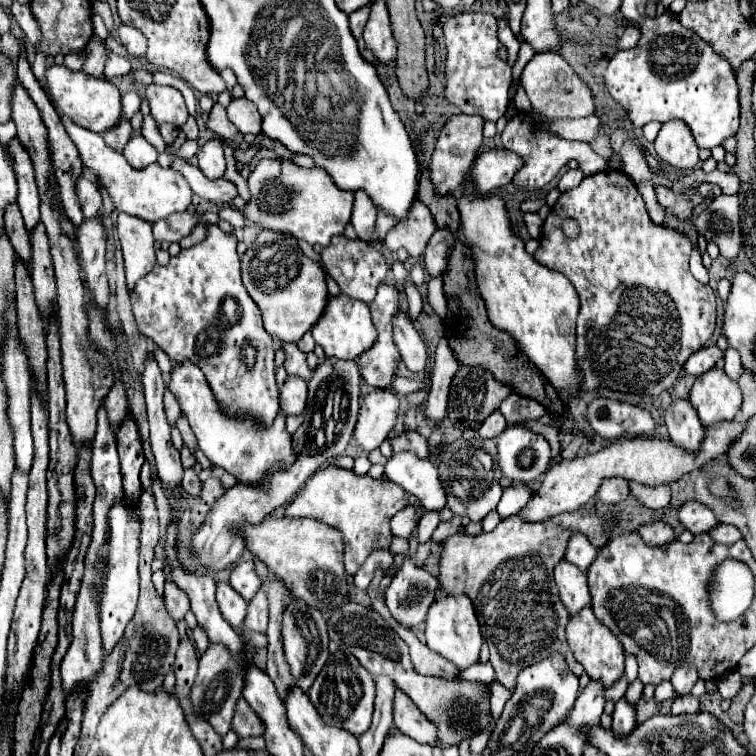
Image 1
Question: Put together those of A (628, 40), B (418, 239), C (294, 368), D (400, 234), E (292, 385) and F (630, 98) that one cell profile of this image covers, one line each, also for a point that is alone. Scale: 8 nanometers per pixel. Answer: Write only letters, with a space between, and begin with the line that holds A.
A
B D
C
E
F

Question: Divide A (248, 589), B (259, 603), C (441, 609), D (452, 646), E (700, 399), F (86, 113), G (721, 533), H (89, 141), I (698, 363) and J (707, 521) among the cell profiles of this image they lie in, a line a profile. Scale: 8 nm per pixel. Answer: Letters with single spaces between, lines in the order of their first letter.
A
B
C D
E
F
G
H
I
J

